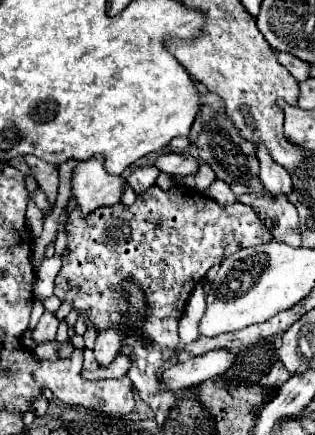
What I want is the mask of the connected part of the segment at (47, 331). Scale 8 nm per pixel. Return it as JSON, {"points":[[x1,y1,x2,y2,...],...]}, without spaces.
{"points":[[44,313,36,325,36,329,32,331,32,341,36,345,44,343,44,341,54,341,56,337,56,329,58,329,58,319,52,313]]}

